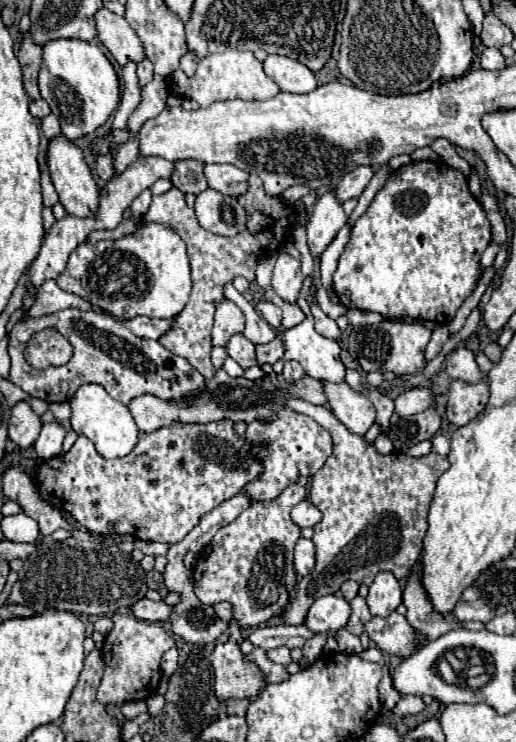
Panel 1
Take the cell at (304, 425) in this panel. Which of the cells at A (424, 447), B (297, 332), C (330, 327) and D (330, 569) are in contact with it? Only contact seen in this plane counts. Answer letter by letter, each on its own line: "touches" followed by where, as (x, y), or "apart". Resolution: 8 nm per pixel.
A: apart
B: apart
C: apart
D: touches (321, 427)

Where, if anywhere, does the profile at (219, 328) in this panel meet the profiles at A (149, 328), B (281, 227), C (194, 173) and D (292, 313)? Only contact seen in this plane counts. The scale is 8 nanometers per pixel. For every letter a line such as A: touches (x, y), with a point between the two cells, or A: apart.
A: apart
B: touches (212, 321)
C: apart
D: apart

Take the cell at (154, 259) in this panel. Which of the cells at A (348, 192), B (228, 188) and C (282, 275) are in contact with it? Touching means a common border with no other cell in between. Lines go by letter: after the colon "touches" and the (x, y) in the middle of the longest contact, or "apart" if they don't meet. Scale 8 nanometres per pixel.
A: apart
B: apart
C: apart

